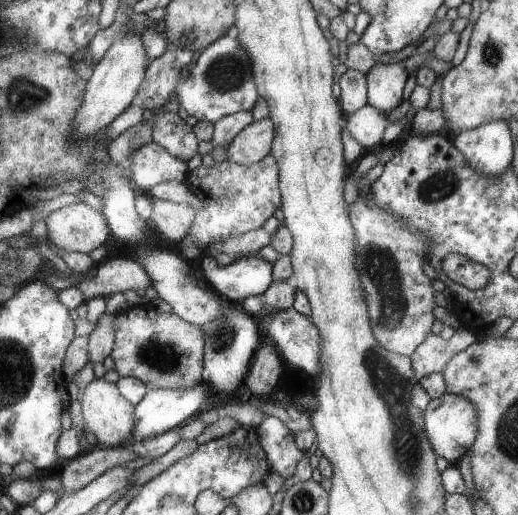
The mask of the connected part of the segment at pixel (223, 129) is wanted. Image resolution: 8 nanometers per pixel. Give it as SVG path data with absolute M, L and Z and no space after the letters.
M240 111L215 123L215 135L212 140L215 149L212 152L212 157L216 162L227 159L227 148L230 143L254 121L253 111Z

